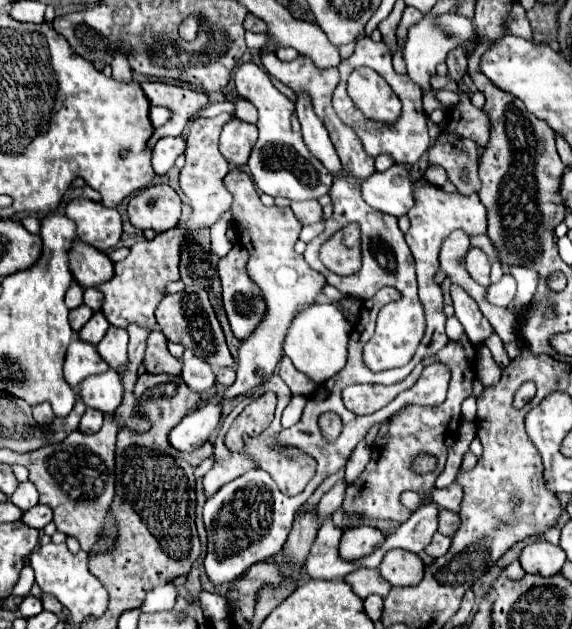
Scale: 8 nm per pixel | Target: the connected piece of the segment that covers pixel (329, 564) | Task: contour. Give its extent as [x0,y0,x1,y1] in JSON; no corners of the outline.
[306,520,364,580]

